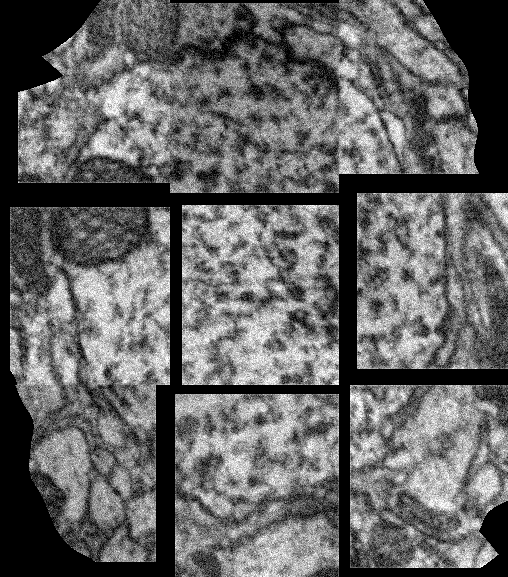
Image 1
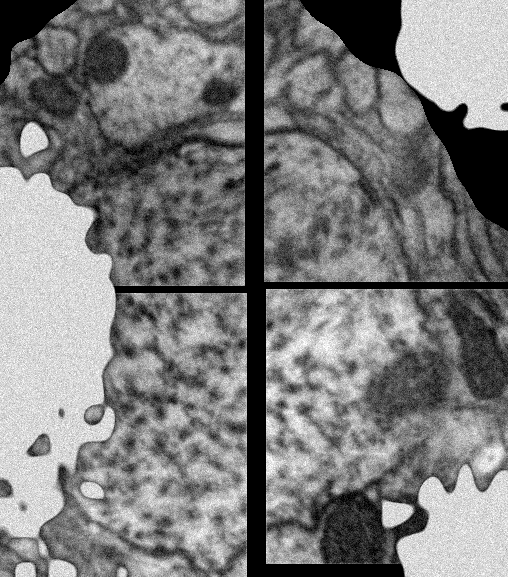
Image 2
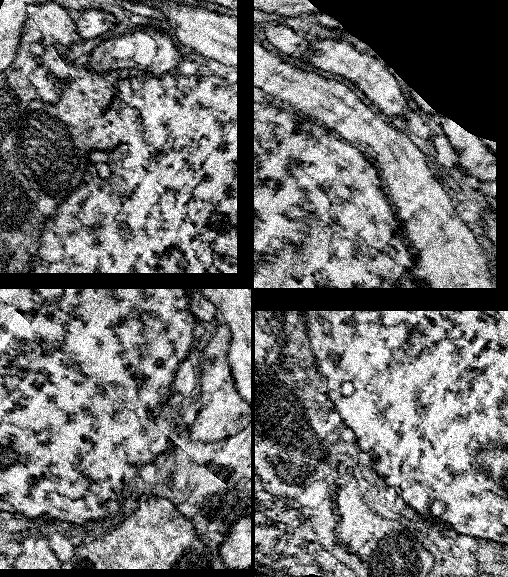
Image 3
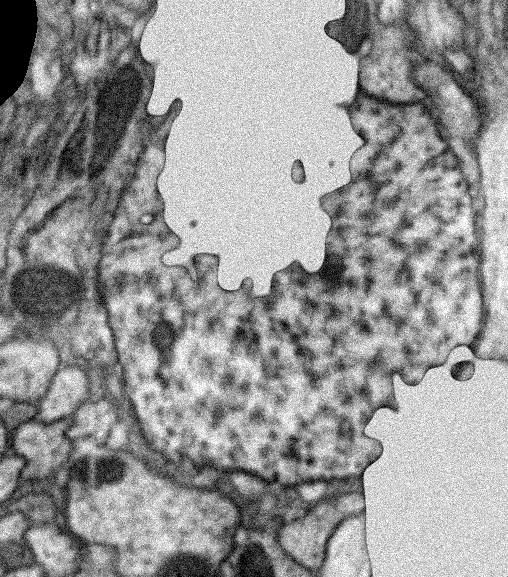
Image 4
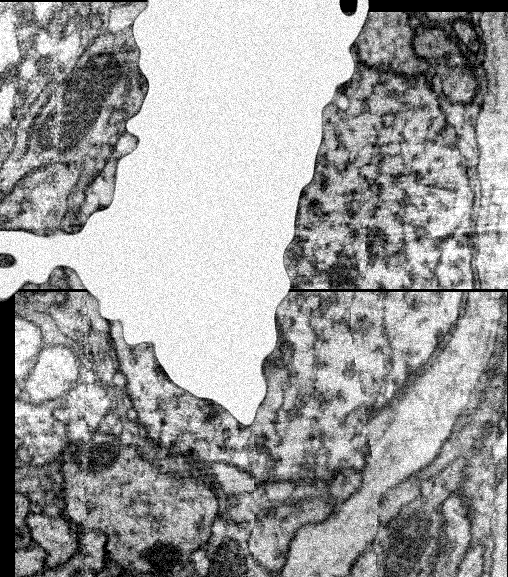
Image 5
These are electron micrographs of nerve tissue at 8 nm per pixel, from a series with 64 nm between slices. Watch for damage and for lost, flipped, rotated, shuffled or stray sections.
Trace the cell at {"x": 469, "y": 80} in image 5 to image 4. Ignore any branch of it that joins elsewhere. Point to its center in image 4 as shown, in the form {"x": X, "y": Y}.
{"x": 463, "y": 127}

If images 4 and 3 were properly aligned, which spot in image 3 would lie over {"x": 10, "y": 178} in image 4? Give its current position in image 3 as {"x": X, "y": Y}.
{"x": 276, "y": 536}

